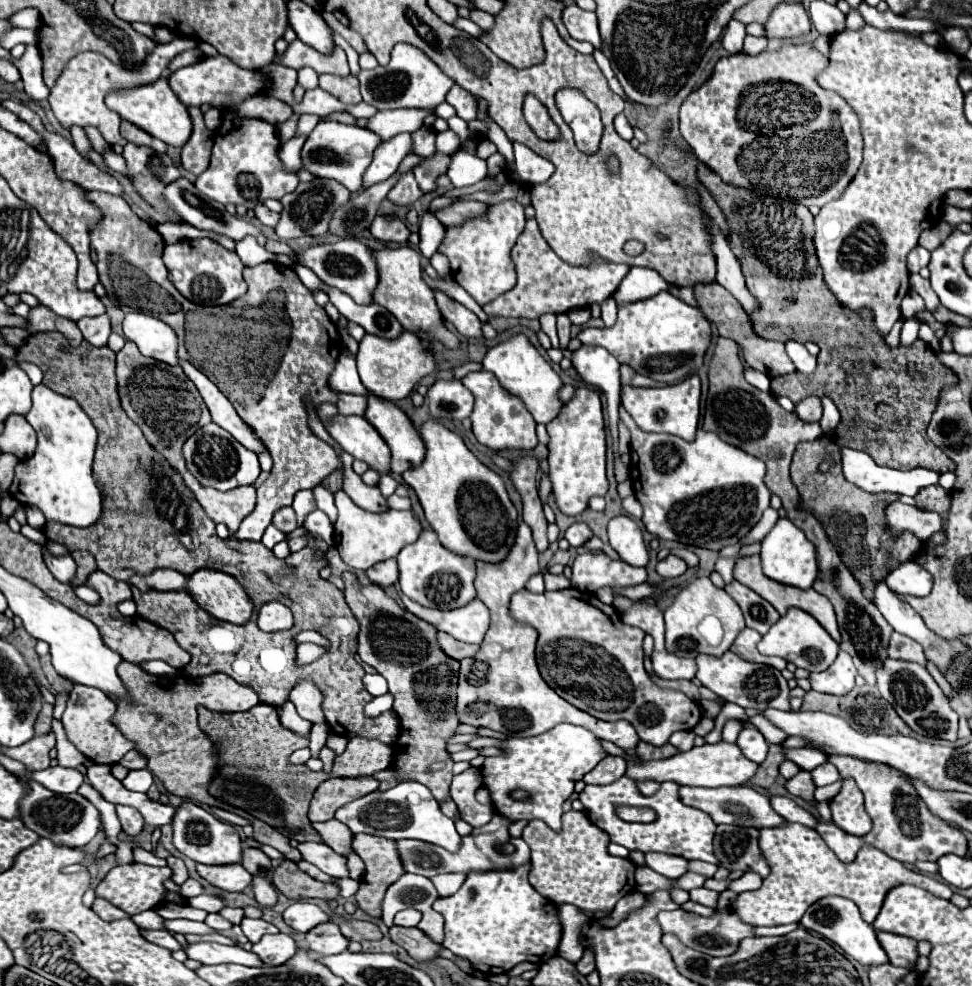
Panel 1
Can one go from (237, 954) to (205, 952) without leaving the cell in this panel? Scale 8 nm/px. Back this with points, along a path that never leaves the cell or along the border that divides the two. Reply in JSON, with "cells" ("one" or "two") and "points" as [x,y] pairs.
{"cells":"one","points":[[221,954]]}

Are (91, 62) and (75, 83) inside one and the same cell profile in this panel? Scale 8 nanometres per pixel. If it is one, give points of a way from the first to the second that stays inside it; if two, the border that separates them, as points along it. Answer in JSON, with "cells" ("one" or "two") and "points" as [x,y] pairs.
{"cells":"one","points":[[83,82]]}

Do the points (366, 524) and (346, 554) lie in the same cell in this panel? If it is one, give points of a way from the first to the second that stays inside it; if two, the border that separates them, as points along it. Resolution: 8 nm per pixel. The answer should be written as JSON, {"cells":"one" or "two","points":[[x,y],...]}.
{"cells":"one","points":[[360,539]]}

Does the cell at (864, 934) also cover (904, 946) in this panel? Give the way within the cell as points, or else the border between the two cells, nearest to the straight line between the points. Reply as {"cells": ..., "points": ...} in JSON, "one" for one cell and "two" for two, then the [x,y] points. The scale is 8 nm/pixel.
{"cells":"two","points":[[877,931],[877,937],[881,942],[881,947],[885,949],[885,953],[887,953],[887,957],[889,957],[890,964]]}

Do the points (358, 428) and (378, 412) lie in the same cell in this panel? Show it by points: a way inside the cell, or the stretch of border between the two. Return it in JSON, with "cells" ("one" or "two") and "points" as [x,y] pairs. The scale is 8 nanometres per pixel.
{"cells":"two","points":[[363,417],[379,431],[381,437],[385,439],[387,445],[391,448],[391,472]]}

